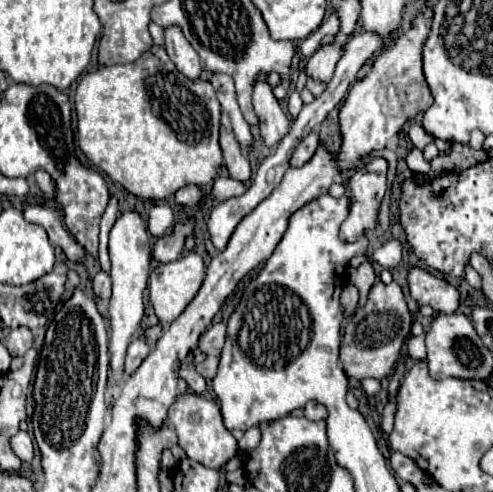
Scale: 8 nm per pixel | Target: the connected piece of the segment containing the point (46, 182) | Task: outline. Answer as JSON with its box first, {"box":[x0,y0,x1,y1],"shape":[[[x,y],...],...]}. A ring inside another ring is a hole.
{"box":[35,170,55,200],"shape":[[[37,170],[35,180],[37,180],[37,184],[39,184],[39,188],[41,188],[43,196],[45,196],[45,200],[53,200],[55,194],[53,194],[53,180],[51,180],[51,176],[45,170]]]}

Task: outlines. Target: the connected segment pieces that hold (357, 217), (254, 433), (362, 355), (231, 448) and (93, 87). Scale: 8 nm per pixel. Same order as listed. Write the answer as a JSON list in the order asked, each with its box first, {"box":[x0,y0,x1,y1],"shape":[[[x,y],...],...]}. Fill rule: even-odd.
[{"box":[339,156,387,242],"shape":[[[373,156],[363,168],[353,172],[345,188],[349,190],[349,216],[341,224],[339,238],[355,242],[377,228],[379,208],[387,190],[387,160]]]},{"box":[238,426,261,452],"shape":[[[253,426],[249,430],[247,430],[243,437],[238,440],[238,446],[241,451],[250,452],[254,450],[261,438],[261,431],[258,426]]]},{"box":[339,280,411,380],"shape":[[[379,280],[375,286],[371,286],[365,306],[355,312],[355,326],[345,328],[345,338],[341,342],[341,354],[339,354],[345,372],[349,376],[355,376],[357,380],[363,380],[363,378],[379,378],[381,380],[381,378],[389,376],[395,370],[395,364],[401,358],[403,344],[407,342],[409,336],[411,336],[411,312],[409,312],[401,286],[395,280],[391,284],[383,284]]]},{"box":[167,392,237,470],"shape":[[[191,392],[179,394],[177,402],[169,408],[167,420],[173,424],[173,428],[179,436],[179,446],[185,450],[185,454],[191,460],[195,460],[195,462],[199,462],[207,468],[219,470],[231,456],[237,454],[237,440],[223,426],[219,404],[211,398],[197,396],[197,394],[191,394]]]},{"box":[75,44,223,200],"shape":[[[153,44],[141,58],[137,58],[137,62],[129,62],[129,64],[113,64],[113,66],[105,66],[99,68],[93,74],[87,74],[77,88],[75,94],[75,110],[77,110],[77,132],[79,132],[79,148],[87,154],[87,158],[101,170],[105,172],[109,178],[117,180],[127,192],[135,194],[137,198],[145,198],[145,200],[167,200],[169,196],[173,196],[177,190],[193,184],[193,186],[201,186],[205,188],[207,184],[211,184],[221,170],[223,164],[223,152],[219,146],[219,118],[221,118],[221,106],[217,102],[215,90],[211,86],[211,82],[197,78],[197,82],[185,78],[177,66],[173,66],[171,58],[167,56],[167,50],[163,46]]]}]

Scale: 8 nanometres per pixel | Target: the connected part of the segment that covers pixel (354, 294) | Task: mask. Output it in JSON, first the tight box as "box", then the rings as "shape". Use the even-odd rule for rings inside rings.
{"box":[341,284,359,316],"shape":[[[347,284],[341,292],[341,306],[343,306],[343,312],[345,316],[351,316],[355,312],[355,308],[358,307],[359,292],[353,284]]]}

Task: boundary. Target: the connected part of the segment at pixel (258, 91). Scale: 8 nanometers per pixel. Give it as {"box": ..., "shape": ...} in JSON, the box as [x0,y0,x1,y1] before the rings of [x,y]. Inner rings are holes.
{"box":[253,82,291,148],"shape":[[[259,82],[253,88],[253,108],[259,118],[261,126],[261,138],[263,142],[273,148],[281,142],[281,138],[289,132],[291,122],[287,120],[283,108],[279,106],[277,98],[271,92],[271,86],[267,82]]]}

